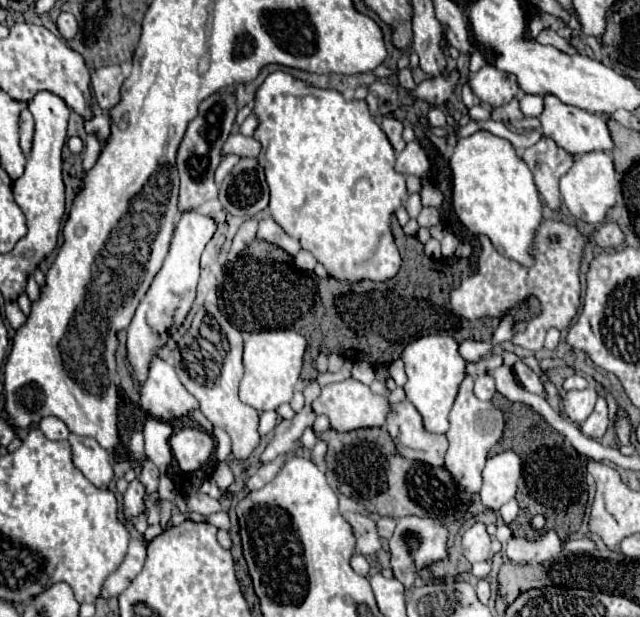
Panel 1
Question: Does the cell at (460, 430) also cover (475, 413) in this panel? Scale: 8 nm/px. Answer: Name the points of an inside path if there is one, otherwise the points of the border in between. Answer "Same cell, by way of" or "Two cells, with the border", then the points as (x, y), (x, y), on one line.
Same cell, by way of (473, 424)

